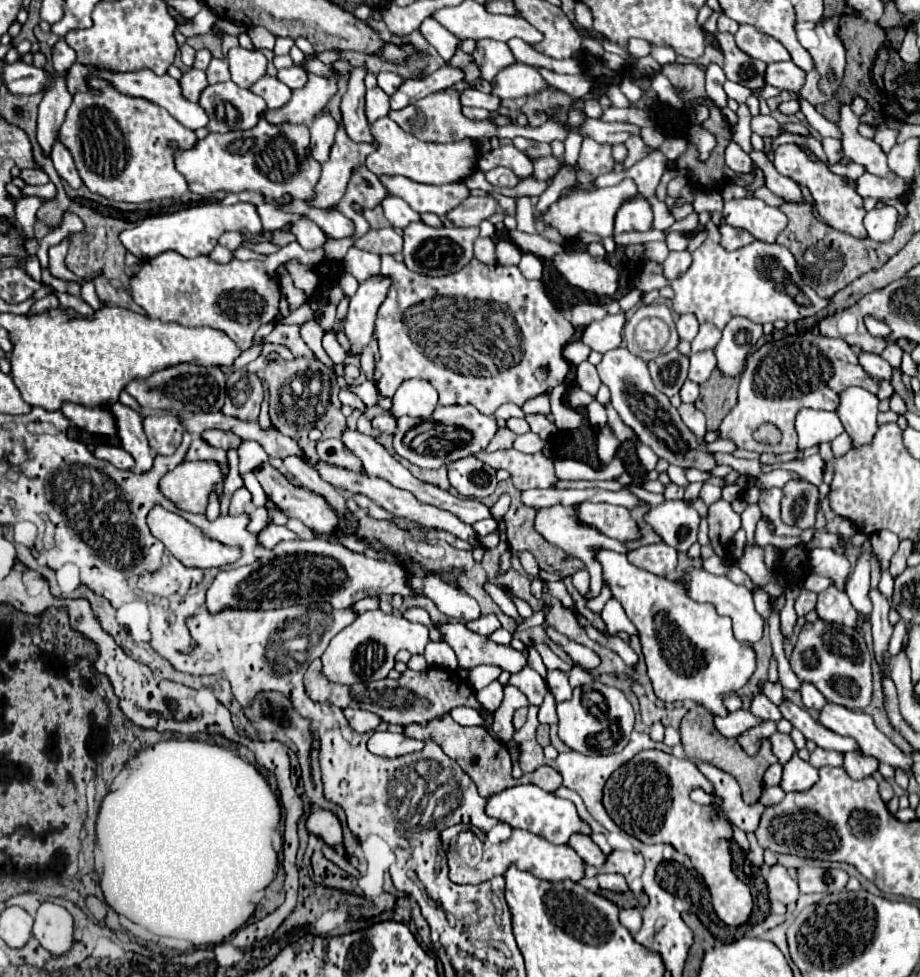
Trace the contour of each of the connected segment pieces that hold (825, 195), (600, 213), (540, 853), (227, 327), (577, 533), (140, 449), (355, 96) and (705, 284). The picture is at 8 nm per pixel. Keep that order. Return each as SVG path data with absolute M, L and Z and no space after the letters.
M780 145L776 149L776 157L774 157L774 167L780 175L790 177L792 181L798 181L800 185L806 185L812 191L812 197L816 201L816 209L820 213L820 217L834 229L850 233L854 237L866 237L866 229L862 225L862 217L864 217L864 207L862 207L862 197L858 197L858 193L854 193L854 187L848 183L844 185L840 175L834 175L828 171L828 167L818 161L812 163L804 151L800 151L798 145Z
M624 179L614 187L602 187L602 189L594 189L594 191L574 191L568 193L564 197L560 197L558 201L554 201L544 213L538 213L538 219L548 225L554 227L564 239L576 237L582 231L586 233L594 233L598 237L608 237L612 235L612 227L614 227L614 213L618 211L618 205L622 205L622 201L636 197L636 183L632 179Z
M512 829L510 839L502 841L498 845L490 843L484 837L484 857L476 867L460 867L458 861L460 859L454 859L454 857L450 857L450 861L448 861L448 867L450 867L448 877L450 877L452 883L458 883L458 885L484 883L484 881L488 881L488 879L492 879L496 875L504 875L508 865L516 865L518 869L530 871L532 875L536 875L540 879L548 879L548 881L564 881L564 879L580 881L582 875L584 875L584 861L578 857L578 853L572 847L548 843L546 839L542 839L542 837L534 835L534 833L526 833L522 829Z
M297 241L283 246L266 261L232 259L226 265L220 265L206 255L186 259L180 253L166 251L144 261L140 271L130 277L130 297L154 319L166 323L174 321L186 327L210 327L224 331L244 351L252 347L256 329L278 315L280 287L276 267L290 259L313 265L323 261L325 255L322 248L306 251Z
M554 505L554 507L546 507L546 509L540 509L538 515L536 515L536 531L550 543L562 547L564 551L568 551L570 555L582 559L588 567L588 573L590 573L590 593L588 593L588 599L590 597L596 597L602 589L602 569L598 569L598 561L594 561L594 549L608 549L619 553L628 553L627 547L620 541L602 535L598 529L582 523L576 515L576 509L574 507L562 507L562 505Z
M120 401L102 405L102 409L106 409L108 413L114 415L122 447L136 461L134 473L144 473L146 469L150 469L154 455L152 455L152 449L150 449L150 445L146 441L146 435L142 433L142 415L138 411L134 411L134 409L130 409L130 407L122 405Z
M364 67L352 69L350 79L348 79L348 89L340 103L346 135L356 143L372 143L374 141L368 119L364 115L364 93L366 93L364 75L366 75Z
M708 223L706 229L708 237L692 253L690 269L670 283L674 289L672 309L678 315L692 313L700 323L714 323L718 329L724 329L736 315L754 323L774 323L776 319L794 323L816 315L828 305L826 299L818 297L818 293L802 281L796 259L784 245L754 241L736 251L726 251L718 245L718 227Z

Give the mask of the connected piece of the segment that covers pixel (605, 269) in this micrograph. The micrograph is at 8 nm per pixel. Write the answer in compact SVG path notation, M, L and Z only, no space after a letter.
M588 251L554 255L552 263L570 285L584 291L614 295L618 289L618 271L606 259L594 259Z

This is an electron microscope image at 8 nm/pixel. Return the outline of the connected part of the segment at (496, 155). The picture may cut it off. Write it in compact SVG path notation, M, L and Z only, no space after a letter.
M502 145L498 149L490 149L488 153L478 155L478 169L490 171L494 167L508 167L518 177L530 177L532 175L532 161L518 151L514 145Z

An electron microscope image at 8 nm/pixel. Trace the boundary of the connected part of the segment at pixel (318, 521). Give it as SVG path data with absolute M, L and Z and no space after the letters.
M262 463L254 469L256 479L264 487L266 495L284 511L288 517L300 519L304 525L316 529L318 533L332 533L340 525L338 515L326 505L326 501L304 487L290 485L284 475L270 463Z

